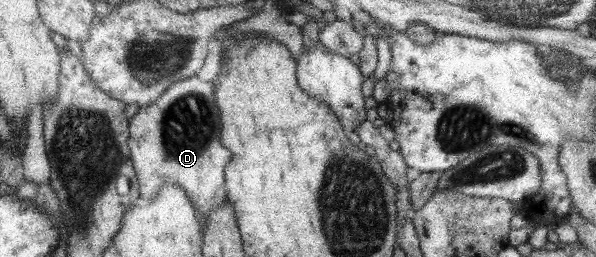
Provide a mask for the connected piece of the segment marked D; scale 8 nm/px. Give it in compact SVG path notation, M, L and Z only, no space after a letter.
M195 76L184 78L166 88L156 102L139 108L132 116L131 140L127 141L127 148L132 153L131 161L135 166L136 180L139 181L140 200L152 200L165 182L171 182L184 192L187 199L195 205L196 212L202 214L204 219L208 219L210 212L225 202L226 178L223 171L231 161L231 153L220 140L219 110L215 105L212 88L210 82L202 82Z

